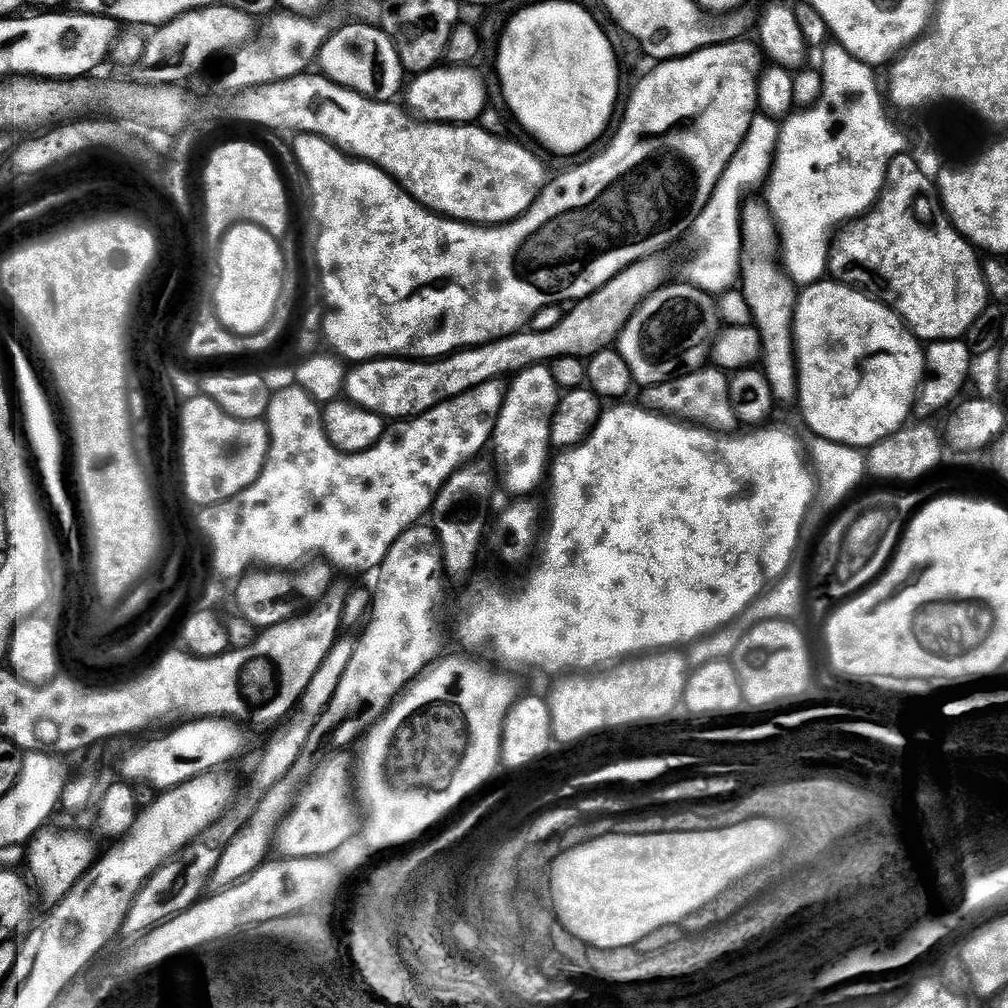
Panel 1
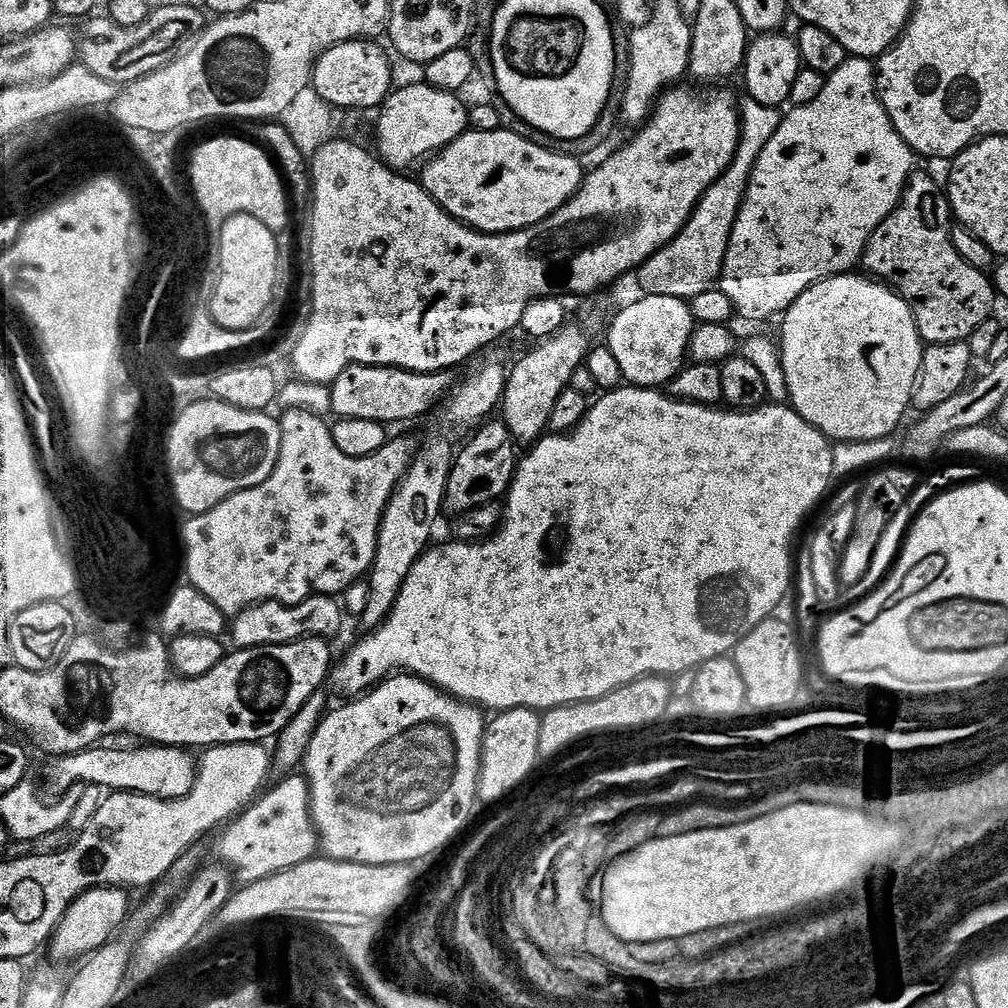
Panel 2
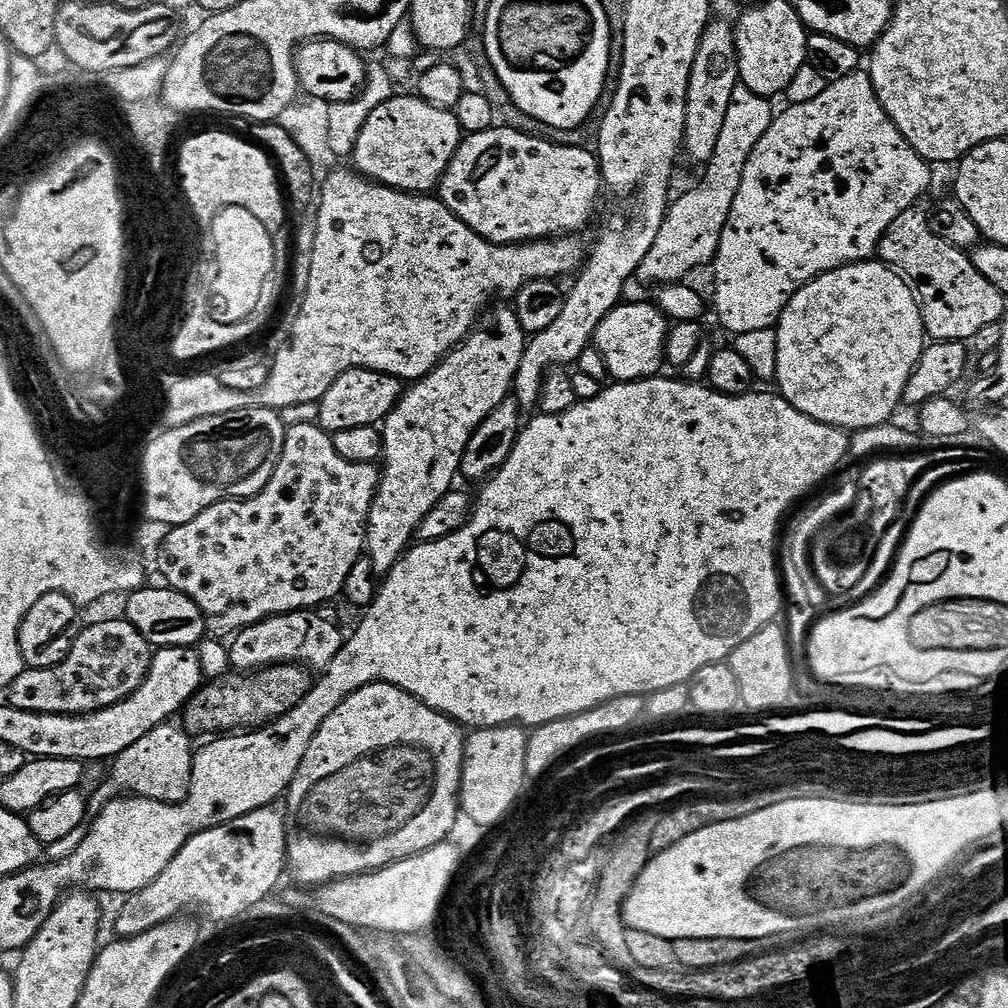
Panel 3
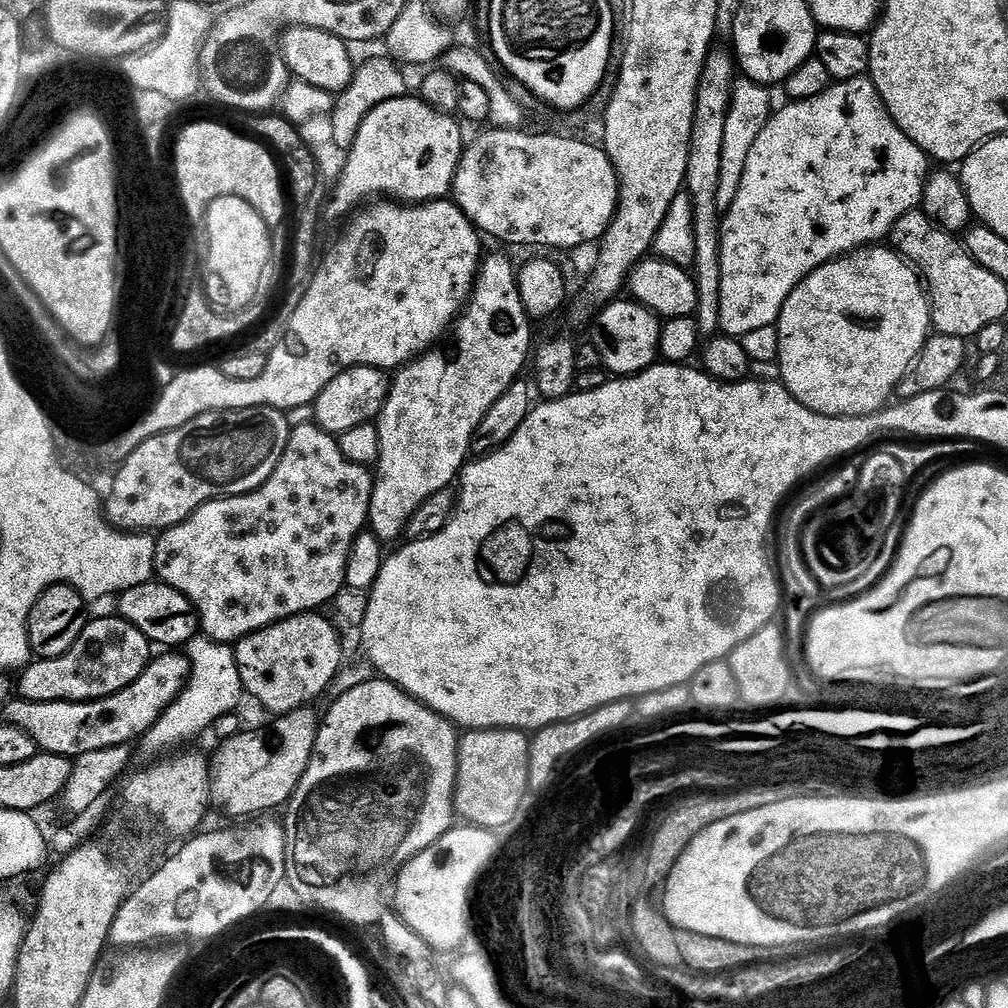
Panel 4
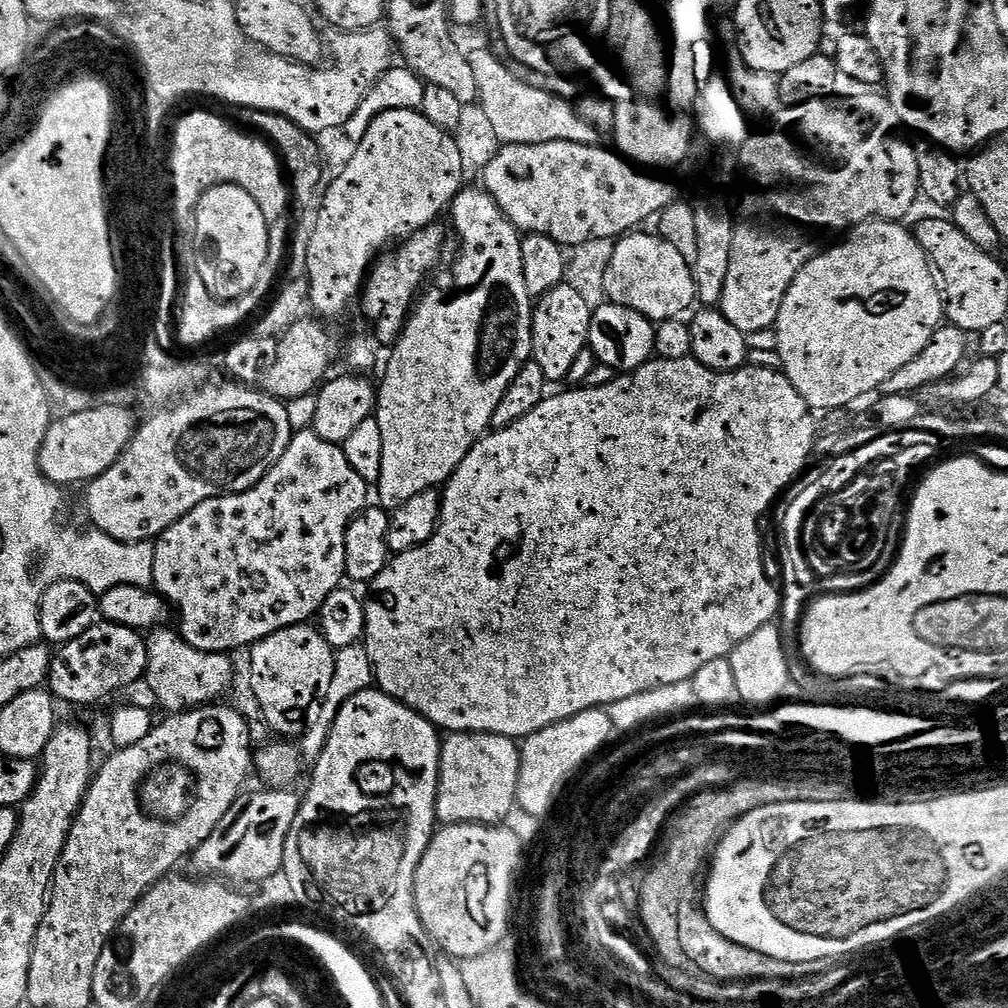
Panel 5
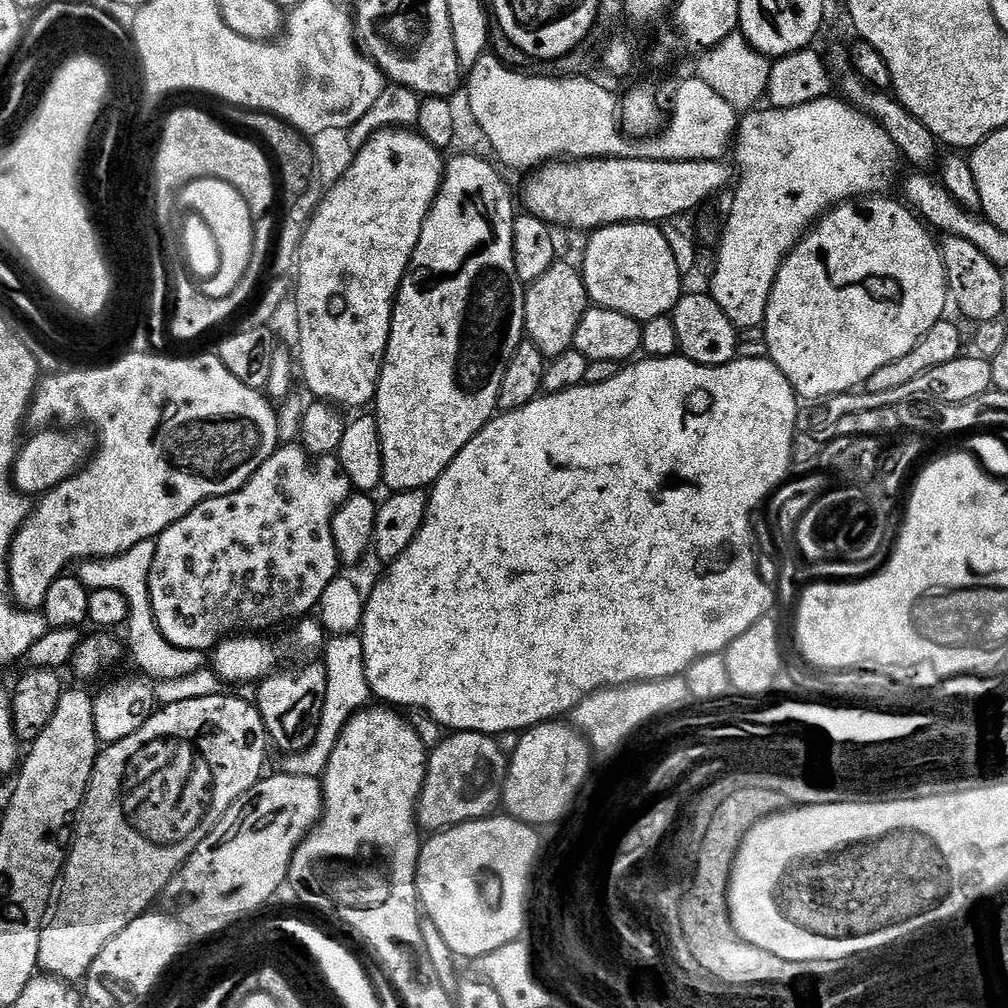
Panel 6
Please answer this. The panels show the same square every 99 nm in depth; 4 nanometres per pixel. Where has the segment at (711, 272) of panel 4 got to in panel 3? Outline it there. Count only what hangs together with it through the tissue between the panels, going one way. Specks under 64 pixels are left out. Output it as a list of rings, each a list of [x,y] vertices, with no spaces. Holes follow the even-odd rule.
[[[721,19],[709,21],[699,42],[691,68],[690,86],[687,88],[687,120],[684,127],[685,149],[700,166],[709,163],[718,144],[723,123],[730,108],[734,90],[740,83],[737,62],[736,33],[733,23]]]

